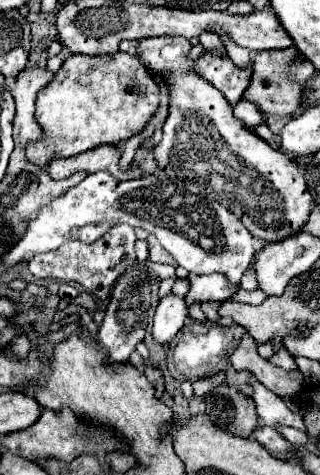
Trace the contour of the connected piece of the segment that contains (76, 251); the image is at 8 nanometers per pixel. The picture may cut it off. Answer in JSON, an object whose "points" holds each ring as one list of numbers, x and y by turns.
{"points":[[127,224,116,225,111,228,101,239,87,245,83,241,67,241,57,251,39,253,29,261,29,271,37,279,51,279,51,281,63,281,63,283,77,283,87,293,95,295,97,299,105,301,111,293,111,285,115,279,136,261,134,249,137,237,134,228]]}

